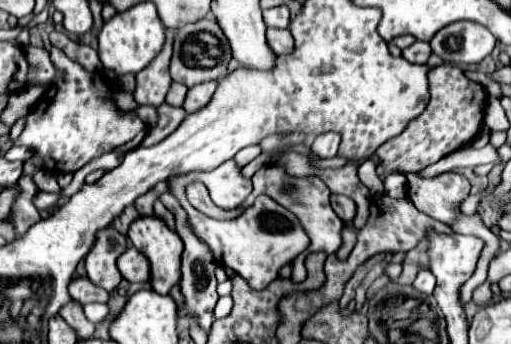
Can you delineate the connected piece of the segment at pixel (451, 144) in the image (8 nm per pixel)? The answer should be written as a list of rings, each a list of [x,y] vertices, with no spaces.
[[[456,65],[430,67],[428,89],[430,89],[430,101],[424,113],[418,115],[414,121],[410,121],[400,135],[382,143],[376,151],[376,155],[386,165],[388,171],[402,171],[402,173],[422,171],[424,167],[440,161],[442,157],[458,149],[462,141],[470,141],[482,125],[486,91],[482,85],[468,81],[460,67]]]

